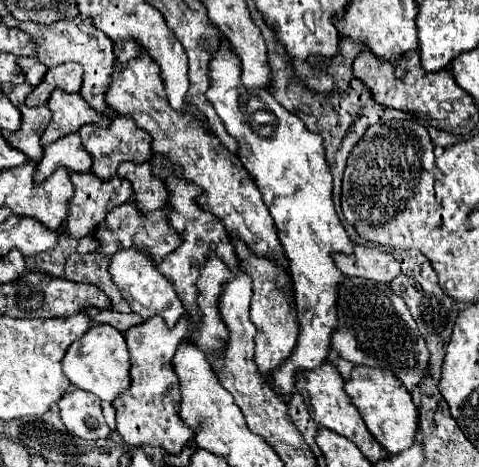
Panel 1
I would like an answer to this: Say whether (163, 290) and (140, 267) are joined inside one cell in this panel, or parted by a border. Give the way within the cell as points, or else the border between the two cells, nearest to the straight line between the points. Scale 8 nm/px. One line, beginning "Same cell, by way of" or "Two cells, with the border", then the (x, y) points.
Same cell, by way of (156, 276)

